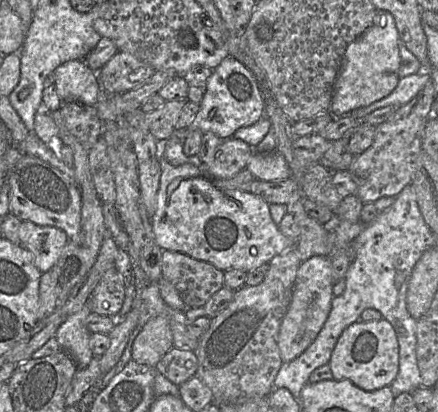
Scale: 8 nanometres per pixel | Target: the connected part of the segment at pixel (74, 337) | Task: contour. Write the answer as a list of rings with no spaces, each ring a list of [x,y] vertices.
[[[91,297],[87,300],[81,310],[64,319],[55,334],[61,349],[70,355],[78,366],[78,369],[86,367],[94,356],[90,346],[91,332],[87,328],[87,317],[90,313]]]

